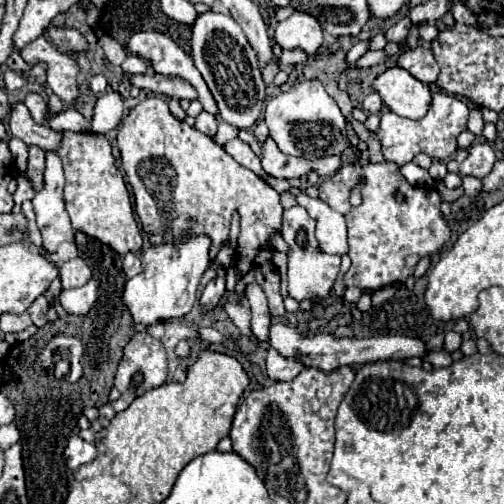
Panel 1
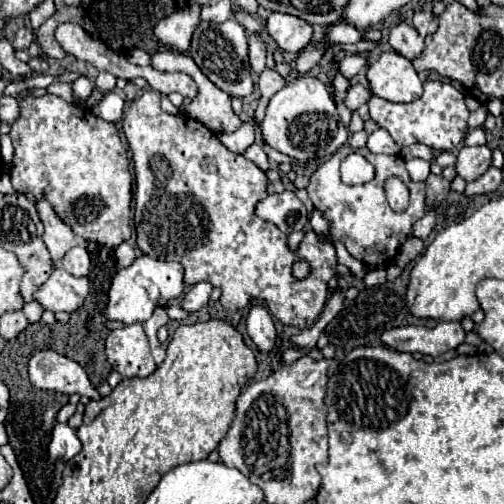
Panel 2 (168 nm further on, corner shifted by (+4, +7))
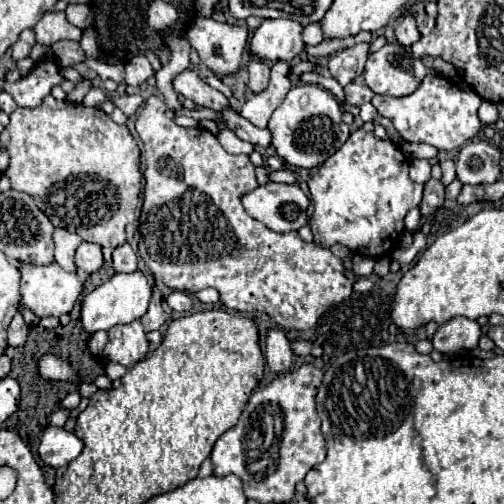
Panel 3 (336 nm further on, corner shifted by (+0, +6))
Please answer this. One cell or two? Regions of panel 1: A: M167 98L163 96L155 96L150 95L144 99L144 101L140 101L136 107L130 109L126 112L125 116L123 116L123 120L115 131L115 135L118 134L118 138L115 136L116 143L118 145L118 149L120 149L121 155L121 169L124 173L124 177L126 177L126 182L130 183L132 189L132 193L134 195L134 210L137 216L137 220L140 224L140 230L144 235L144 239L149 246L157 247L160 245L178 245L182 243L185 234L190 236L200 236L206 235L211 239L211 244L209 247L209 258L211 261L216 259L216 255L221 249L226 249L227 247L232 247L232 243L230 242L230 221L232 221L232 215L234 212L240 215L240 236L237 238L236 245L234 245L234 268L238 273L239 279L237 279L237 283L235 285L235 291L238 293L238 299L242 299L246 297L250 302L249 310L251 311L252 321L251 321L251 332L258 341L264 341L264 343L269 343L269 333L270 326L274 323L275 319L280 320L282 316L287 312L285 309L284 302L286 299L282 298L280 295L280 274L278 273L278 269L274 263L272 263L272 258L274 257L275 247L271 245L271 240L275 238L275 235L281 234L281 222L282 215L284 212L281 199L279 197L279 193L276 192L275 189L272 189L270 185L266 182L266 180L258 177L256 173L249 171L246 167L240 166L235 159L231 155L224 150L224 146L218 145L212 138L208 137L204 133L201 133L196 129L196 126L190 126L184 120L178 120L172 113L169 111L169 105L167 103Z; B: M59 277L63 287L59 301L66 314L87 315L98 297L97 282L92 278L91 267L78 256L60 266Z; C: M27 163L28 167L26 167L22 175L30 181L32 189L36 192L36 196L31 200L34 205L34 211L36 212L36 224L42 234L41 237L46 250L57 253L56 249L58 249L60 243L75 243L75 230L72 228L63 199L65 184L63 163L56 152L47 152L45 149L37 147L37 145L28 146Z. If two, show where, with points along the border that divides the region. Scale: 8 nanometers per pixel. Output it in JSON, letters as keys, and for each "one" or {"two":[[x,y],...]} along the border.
{"A":{"two":[[245,296],[245,288],[252,282],[257,284],[265,295],[267,307],[274,319]]},"B":{"two":[[91,278],[81,286],[63,288]]},"C":{"two":[[46,151],[43,184],[36,192]]}}

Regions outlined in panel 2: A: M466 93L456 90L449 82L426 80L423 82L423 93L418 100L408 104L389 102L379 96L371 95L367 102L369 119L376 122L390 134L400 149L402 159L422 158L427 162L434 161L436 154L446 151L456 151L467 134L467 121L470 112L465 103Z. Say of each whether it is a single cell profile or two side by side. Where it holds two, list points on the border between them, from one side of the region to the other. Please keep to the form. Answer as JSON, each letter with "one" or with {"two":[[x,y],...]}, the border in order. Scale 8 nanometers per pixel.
{"A":{"two":[[401,148],[412,143],[421,142],[428,145],[436,153]]}}

